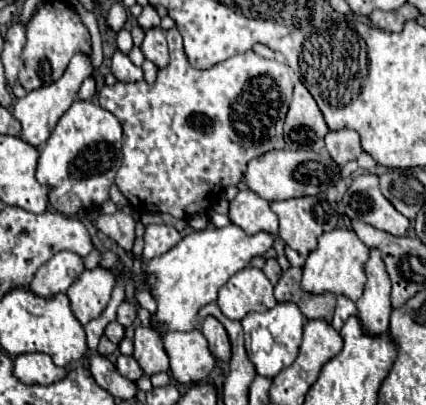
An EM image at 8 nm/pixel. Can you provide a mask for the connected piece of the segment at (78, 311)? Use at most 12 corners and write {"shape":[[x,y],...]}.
{"shape":[[83,271],[69,287],[81,325],[97,319],[111,299],[115,277]]}

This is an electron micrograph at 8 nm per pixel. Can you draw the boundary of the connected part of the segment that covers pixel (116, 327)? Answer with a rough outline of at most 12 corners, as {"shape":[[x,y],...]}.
{"shape":[[117,321],[105,327],[105,337],[119,343],[125,337],[125,327]]}

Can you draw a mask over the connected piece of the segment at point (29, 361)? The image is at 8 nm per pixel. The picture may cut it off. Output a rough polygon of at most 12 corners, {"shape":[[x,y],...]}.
{"shape":[[45,353],[15,359],[25,385],[53,385],[67,375]]}

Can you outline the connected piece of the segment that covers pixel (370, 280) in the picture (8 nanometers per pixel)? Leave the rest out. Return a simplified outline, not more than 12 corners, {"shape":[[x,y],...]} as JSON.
{"shape":[[371,249],[357,317],[367,335],[385,335],[393,309],[381,253]]}

